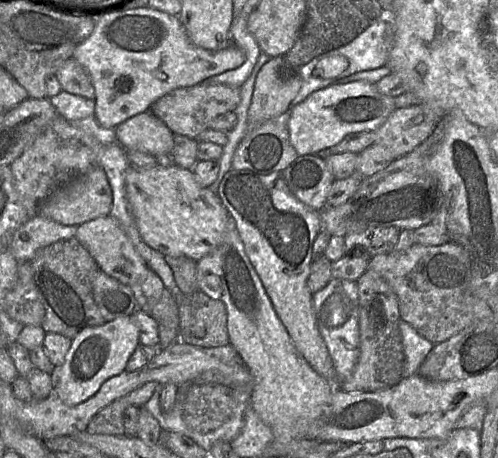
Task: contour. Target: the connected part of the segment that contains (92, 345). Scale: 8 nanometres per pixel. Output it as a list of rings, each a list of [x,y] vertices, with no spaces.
[[[130,316],[83,328],[73,338],[64,363],[52,372],[54,390],[66,405],[74,406],[86,401],[106,380],[125,371],[127,361],[138,345],[139,328]]]

